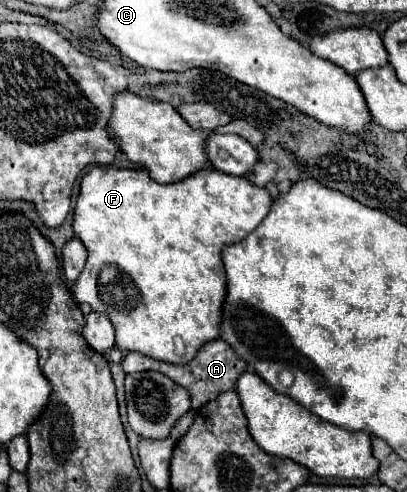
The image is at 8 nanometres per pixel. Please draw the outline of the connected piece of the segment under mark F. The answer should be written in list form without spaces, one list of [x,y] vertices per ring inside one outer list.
[[[96,166],[82,178],[80,194],[78,194],[76,208],[74,208],[74,224],[72,224],[74,234],[80,238],[80,242],[88,250],[88,262],[72,286],[74,302],[90,304],[92,310],[102,312],[110,318],[110,322],[116,328],[116,346],[120,350],[128,350],[128,352],[136,350],[154,360],[162,360],[162,362],[170,362],[170,364],[188,364],[206,342],[220,338],[222,304],[226,298],[226,270],[222,264],[222,248],[244,240],[266,218],[270,206],[272,206],[272,198],[266,188],[260,188],[246,178],[228,176],[214,168],[200,170],[200,172],[192,174],[192,178],[186,178],[186,180],[180,180],[174,184],[158,184],[148,176],[148,170],[120,170],[114,166]]]

